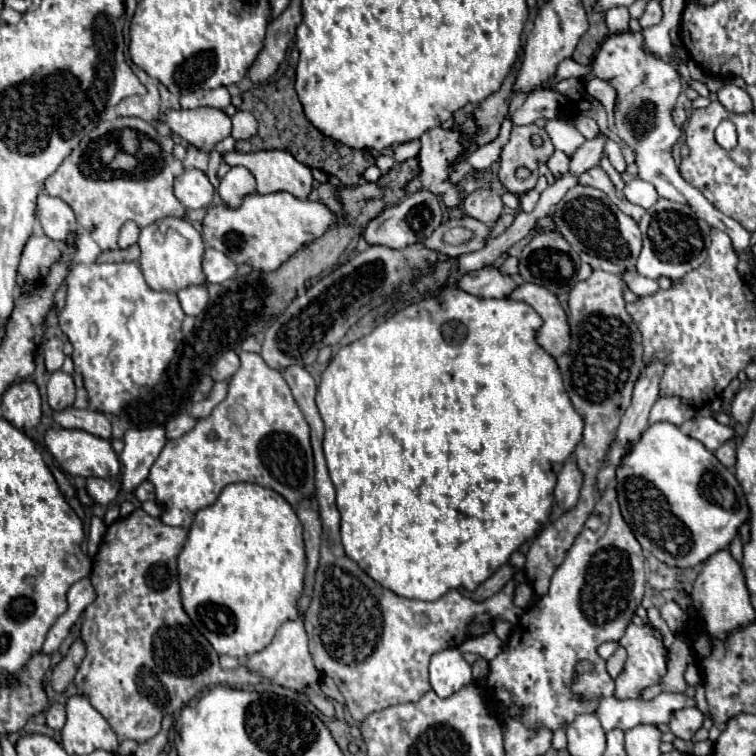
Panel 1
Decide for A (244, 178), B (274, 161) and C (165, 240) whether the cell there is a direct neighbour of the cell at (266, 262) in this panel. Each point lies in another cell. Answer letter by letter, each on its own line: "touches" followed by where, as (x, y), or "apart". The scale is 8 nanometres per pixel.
A: touches (239, 203)
B: touches (282, 191)
C: touches (202, 237)

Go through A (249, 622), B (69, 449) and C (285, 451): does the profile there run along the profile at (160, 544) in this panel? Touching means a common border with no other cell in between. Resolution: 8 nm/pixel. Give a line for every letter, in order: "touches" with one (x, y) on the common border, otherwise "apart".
A: touches (182, 604)
B: apart
C: touches (172, 526)

